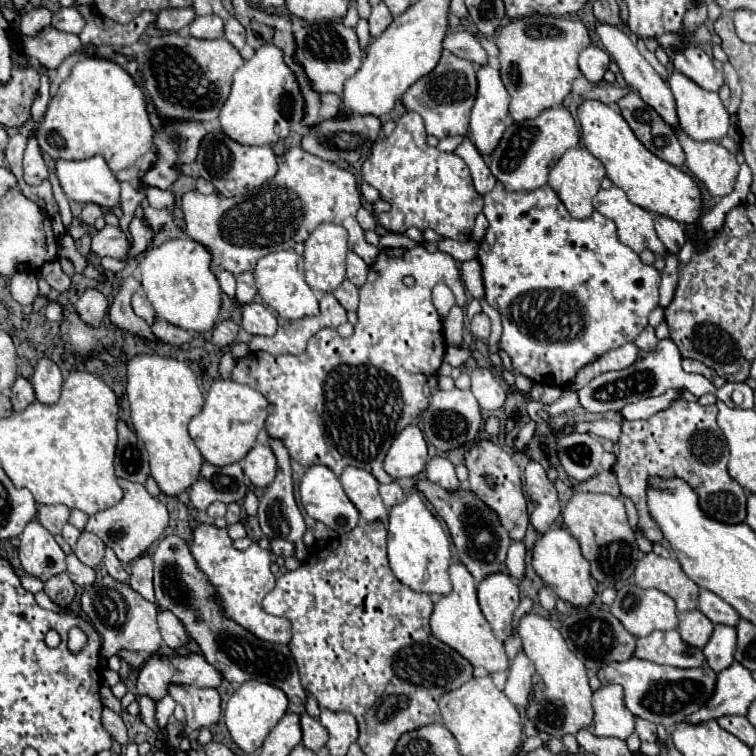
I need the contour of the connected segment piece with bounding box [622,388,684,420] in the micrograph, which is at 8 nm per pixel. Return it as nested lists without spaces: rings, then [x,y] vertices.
[[[670,388],[660,396],[652,396],[652,398],[644,398],[632,404],[626,404],[622,410],[622,416],[626,420],[640,420],[640,418],[650,418],[660,410],[666,410],[672,402],[676,402],[680,398],[684,390],[682,388]]]

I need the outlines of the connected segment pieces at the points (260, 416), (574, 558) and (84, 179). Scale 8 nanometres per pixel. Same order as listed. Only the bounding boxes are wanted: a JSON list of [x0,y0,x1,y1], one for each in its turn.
[[190,380,268,466],[532,528,594,606],[56,156,120,208]]

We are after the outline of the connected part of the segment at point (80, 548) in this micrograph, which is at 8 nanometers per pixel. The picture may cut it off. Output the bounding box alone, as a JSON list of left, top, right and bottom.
[74,532,104,566]

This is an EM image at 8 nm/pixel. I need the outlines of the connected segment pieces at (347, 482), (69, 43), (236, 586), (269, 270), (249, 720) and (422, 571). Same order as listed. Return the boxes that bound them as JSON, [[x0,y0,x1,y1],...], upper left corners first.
[[340,466,388,522],[20,26,94,70],[192,502,292,644],[254,250,318,320],[224,680,288,752],[388,492,452,594]]

